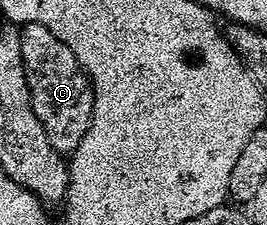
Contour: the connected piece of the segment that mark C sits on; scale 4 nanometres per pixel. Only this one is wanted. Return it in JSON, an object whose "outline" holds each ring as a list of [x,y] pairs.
{"outline":[[[22,24],[19,40],[21,41],[24,69],[27,71],[27,83],[31,89],[33,113],[37,113],[37,121],[41,121],[41,129],[45,129],[45,137],[49,137],[49,145],[52,149],[64,157],[70,156],[85,137],[93,117],[95,92],[91,89],[90,78],[77,61],[77,57],[73,55],[72,49],[69,49],[69,46],[63,44],[57,37],[53,37],[53,33],[49,33],[49,29],[45,29],[45,25]]]}

